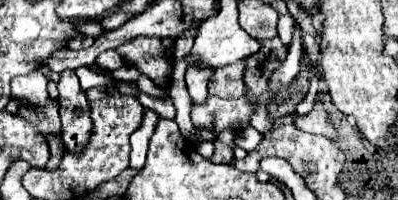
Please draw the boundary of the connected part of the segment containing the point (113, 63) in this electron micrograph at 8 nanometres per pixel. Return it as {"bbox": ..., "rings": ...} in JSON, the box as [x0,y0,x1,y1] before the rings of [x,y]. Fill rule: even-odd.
{"bbox":[95,50,123,68],"rings":[[[105,50],[103,54],[97,56],[95,64],[105,66],[105,68],[121,68],[121,66],[123,66],[123,60],[121,60],[121,56],[117,54],[117,50]]]}

